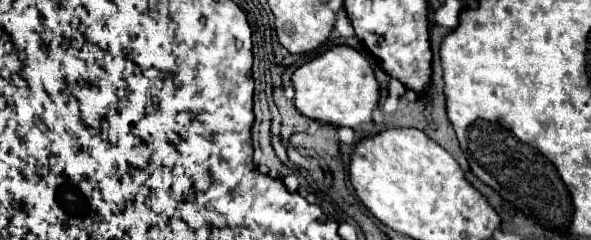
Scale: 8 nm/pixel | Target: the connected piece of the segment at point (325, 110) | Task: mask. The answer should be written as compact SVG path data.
M334 46L312 62L302 64L292 74L292 84L296 90L296 110L302 116L316 120L324 126L356 128L364 122L370 122L372 110L378 106L380 100L378 82L368 60L350 46Z

